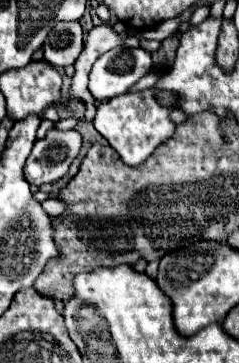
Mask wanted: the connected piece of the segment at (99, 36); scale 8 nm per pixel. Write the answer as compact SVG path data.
M103 23L93 27L87 37L85 37L85 47L83 53L79 55L79 59L75 61L75 75L73 75L73 85L71 85L71 93L77 101L83 101L86 105L86 116L84 122L91 122L96 114L95 99L89 95L87 91L87 77L89 71L93 67L93 63L107 51L111 51L113 47L139 47L140 41L138 37L121 37L117 35L117 31L113 29L111 23Z

